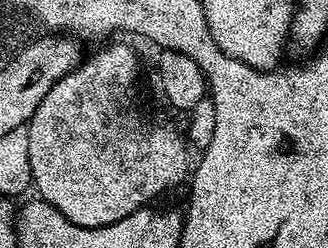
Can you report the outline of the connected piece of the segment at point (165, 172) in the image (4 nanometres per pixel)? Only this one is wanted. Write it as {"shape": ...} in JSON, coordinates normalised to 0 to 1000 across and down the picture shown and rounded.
{"shape":[[[332,181],[323,198],[302,202],[287,230],[271,234],[268,226],[250,242],[247,258],[232,262],[204,306],[180,319],[180,335],[168,335],[168,351],[155,351],[155,367],[143,367],[143,383],[131,383],[131,415],[119,415],[119,431],[107,431],[107,464],[91,480],[85,508],[82,593],[95,605],[98,758],[107,778],[113,762],[110,790],[122,806],[155,819],[155,835],[168,835],[168,851],[180,851],[180,867],[192,867],[232,911],[314,915],[335,911],[363,883],[387,883],[387,867],[463,831],[476,815],[466,806],[488,778],[534,758],[561,714],[567,726],[582,698],[582,649],[576,665],[582,601],[567,556],[491,488],[463,488],[454,472],[430,472],[430,440],[418,427],[418,230],[393,181]]]}

